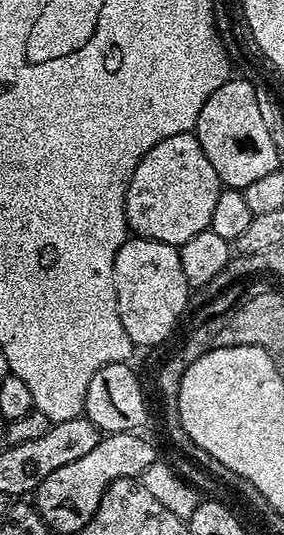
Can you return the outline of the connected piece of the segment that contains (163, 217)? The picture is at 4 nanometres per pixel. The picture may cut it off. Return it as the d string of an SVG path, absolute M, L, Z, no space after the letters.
M194 132L161 139L137 163L137 171L127 188L127 223L137 237L148 237L166 245L184 245L193 235L211 227L213 206L221 192L221 182L213 163L201 151Z

